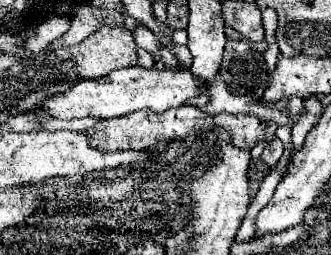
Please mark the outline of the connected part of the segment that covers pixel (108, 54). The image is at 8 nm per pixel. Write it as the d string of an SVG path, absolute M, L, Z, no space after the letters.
M101 21L101 27L97 33L89 35L87 39L83 39L77 45L53 47L53 53L61 61L73 61L77 75L85 77L85 79L99 79L99 77L109 75L115 69L137 65L137 45L135 45L131 31L123 23L121 25L109 25L107 21Z

